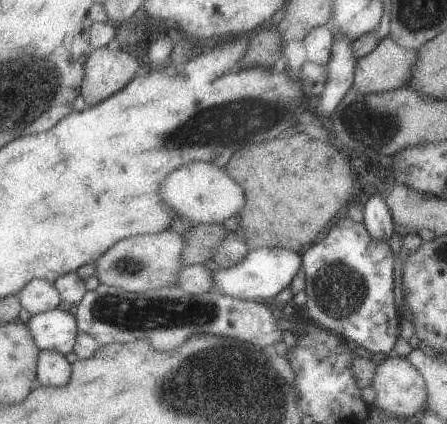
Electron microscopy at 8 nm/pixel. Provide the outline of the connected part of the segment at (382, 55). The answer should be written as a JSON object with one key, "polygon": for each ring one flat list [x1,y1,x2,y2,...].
{"polygon":[[389,34,383,37,370,53,356,62,351,88,363,94,378,93,410,82,417,51,400,47,391,38]]}

